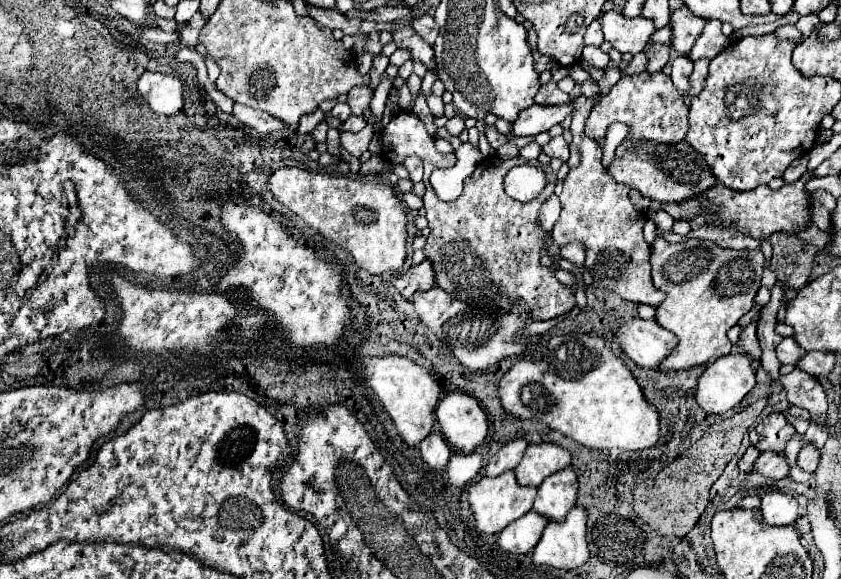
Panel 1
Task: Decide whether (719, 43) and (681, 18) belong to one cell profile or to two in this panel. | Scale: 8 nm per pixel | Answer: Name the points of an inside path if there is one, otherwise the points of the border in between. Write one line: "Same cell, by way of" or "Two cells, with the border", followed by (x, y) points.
Two cells, with the border (691, 55), (692, 50), (694, 48), (694, 43), (698, 40), (698, 37), (702, 35), (702, 31), (704, 31), (704, 27), (706, 26), (706, 20)

